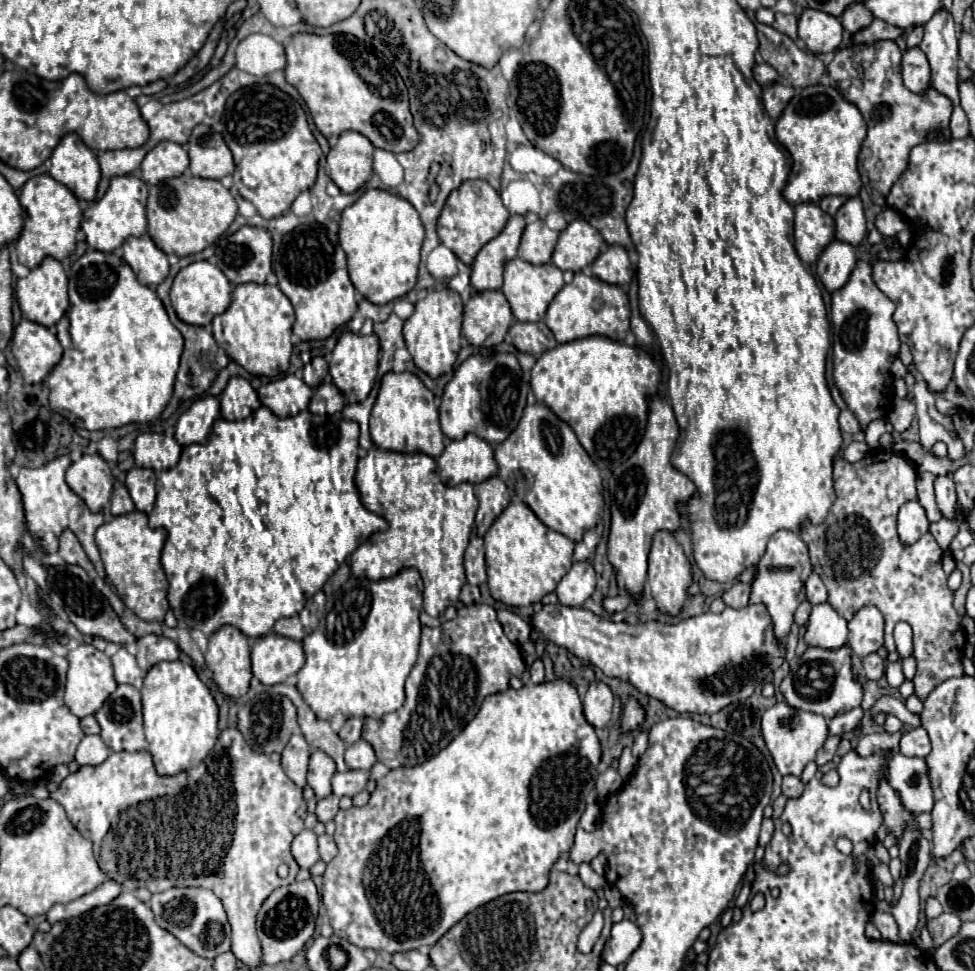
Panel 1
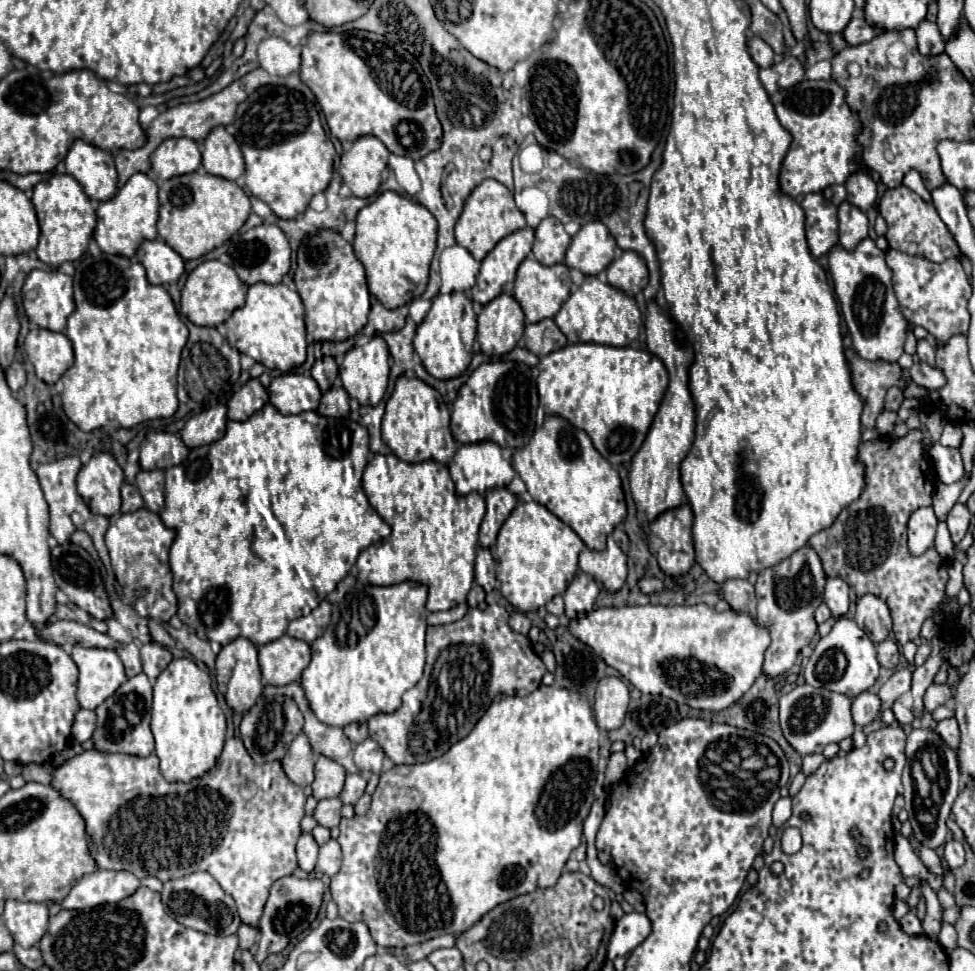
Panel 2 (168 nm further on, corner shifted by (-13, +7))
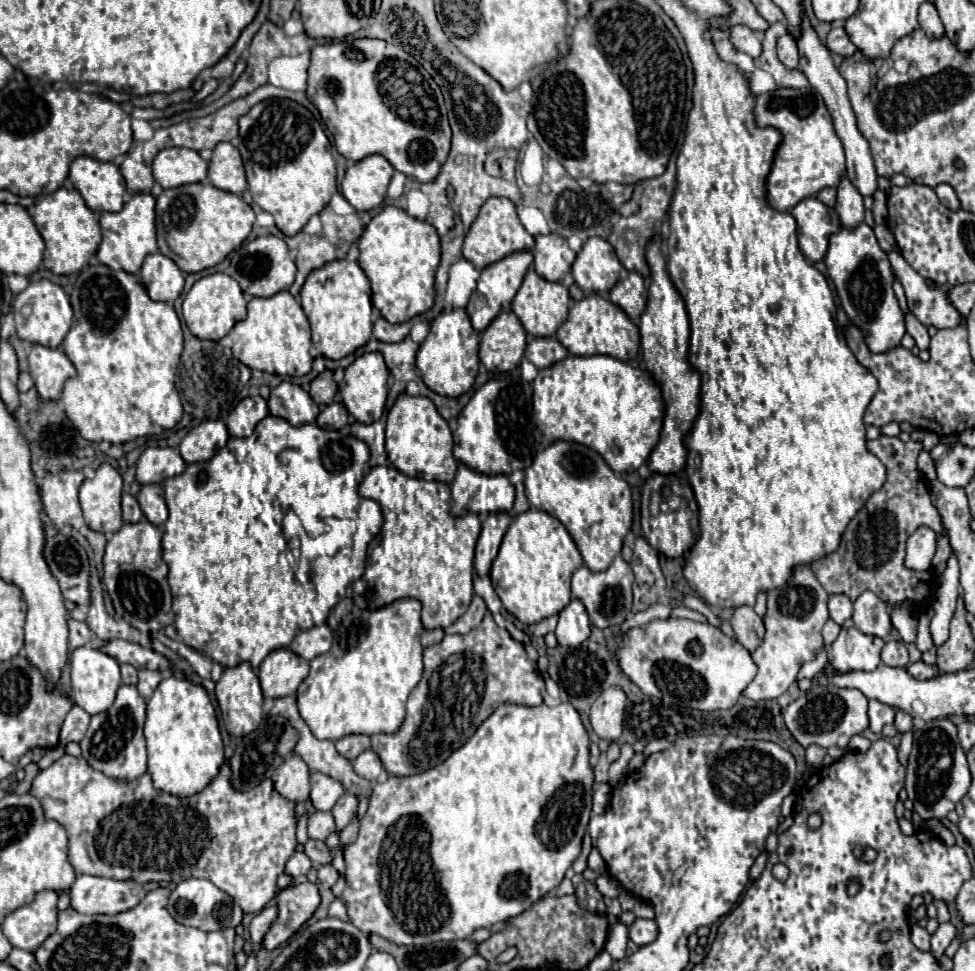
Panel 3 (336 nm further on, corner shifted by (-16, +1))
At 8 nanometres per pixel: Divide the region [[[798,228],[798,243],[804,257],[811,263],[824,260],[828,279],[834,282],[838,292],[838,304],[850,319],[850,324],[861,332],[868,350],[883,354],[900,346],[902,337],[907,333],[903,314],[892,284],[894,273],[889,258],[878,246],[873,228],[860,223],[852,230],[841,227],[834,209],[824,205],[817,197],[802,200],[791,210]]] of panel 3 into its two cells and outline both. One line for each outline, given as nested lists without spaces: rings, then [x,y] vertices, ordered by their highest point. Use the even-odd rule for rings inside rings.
[[[817,197],[802,200],[791,213],[797,222],[798,243],[804,257],[813,264],[823,260],[830,236],[840,231],[837,213]]]
[[[860,223],[852,230],[840,227],[840,231],[830,236],[829,248],[823,260],[828,270],[828,279],[834,282],[838,292],[838,304],[848,315],[850,324],[862,332],[870,352],[883,354],[900,346],[907,332],[905,315],[892,287],[894,273],[889,258],[878,246],[872,229],[865,223]]]

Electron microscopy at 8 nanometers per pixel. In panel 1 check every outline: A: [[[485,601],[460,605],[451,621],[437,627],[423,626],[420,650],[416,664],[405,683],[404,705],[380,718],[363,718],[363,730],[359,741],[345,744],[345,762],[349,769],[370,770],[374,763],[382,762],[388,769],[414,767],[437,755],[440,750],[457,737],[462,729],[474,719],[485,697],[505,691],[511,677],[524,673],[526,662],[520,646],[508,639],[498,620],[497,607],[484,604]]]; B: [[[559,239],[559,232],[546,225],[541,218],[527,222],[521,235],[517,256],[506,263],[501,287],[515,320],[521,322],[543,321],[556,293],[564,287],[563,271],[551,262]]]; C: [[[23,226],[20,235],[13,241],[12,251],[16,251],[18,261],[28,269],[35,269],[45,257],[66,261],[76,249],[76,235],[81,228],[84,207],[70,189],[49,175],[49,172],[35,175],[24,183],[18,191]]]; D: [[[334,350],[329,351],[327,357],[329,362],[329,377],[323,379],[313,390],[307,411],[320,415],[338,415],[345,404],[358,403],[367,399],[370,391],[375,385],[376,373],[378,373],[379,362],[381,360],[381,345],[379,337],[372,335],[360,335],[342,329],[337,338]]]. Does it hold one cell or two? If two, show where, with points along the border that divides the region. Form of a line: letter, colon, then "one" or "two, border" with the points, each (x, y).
A: two, border (361, 738), (363, 737), (371, 745), (378, 761)
B: two, border (516, 256), (534, 263), (550, 262)
C: one
D: two, border (329, 376), (333, 384), (343, 394), (346, 402)

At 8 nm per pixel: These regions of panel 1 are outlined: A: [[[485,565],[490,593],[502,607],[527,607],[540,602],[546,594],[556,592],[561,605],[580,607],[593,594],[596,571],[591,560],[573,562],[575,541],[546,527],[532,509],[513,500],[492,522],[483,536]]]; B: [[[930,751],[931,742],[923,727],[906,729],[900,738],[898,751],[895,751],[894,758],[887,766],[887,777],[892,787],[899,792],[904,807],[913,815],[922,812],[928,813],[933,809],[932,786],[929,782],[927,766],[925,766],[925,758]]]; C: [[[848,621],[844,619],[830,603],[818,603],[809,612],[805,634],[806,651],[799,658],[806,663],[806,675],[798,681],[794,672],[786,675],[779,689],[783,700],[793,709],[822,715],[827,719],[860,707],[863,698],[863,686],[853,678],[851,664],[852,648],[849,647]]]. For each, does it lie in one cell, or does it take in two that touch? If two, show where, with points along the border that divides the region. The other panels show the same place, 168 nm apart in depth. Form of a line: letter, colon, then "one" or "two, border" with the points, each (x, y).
A: two, border (573, 562), (557, 583), (555, 591)
B: two, border (898, 752), (906, 756), (924, 758)
C: two, border (848, 646), (842, 646), (838, 650), (826, 650), (815, 646), (807, 648)

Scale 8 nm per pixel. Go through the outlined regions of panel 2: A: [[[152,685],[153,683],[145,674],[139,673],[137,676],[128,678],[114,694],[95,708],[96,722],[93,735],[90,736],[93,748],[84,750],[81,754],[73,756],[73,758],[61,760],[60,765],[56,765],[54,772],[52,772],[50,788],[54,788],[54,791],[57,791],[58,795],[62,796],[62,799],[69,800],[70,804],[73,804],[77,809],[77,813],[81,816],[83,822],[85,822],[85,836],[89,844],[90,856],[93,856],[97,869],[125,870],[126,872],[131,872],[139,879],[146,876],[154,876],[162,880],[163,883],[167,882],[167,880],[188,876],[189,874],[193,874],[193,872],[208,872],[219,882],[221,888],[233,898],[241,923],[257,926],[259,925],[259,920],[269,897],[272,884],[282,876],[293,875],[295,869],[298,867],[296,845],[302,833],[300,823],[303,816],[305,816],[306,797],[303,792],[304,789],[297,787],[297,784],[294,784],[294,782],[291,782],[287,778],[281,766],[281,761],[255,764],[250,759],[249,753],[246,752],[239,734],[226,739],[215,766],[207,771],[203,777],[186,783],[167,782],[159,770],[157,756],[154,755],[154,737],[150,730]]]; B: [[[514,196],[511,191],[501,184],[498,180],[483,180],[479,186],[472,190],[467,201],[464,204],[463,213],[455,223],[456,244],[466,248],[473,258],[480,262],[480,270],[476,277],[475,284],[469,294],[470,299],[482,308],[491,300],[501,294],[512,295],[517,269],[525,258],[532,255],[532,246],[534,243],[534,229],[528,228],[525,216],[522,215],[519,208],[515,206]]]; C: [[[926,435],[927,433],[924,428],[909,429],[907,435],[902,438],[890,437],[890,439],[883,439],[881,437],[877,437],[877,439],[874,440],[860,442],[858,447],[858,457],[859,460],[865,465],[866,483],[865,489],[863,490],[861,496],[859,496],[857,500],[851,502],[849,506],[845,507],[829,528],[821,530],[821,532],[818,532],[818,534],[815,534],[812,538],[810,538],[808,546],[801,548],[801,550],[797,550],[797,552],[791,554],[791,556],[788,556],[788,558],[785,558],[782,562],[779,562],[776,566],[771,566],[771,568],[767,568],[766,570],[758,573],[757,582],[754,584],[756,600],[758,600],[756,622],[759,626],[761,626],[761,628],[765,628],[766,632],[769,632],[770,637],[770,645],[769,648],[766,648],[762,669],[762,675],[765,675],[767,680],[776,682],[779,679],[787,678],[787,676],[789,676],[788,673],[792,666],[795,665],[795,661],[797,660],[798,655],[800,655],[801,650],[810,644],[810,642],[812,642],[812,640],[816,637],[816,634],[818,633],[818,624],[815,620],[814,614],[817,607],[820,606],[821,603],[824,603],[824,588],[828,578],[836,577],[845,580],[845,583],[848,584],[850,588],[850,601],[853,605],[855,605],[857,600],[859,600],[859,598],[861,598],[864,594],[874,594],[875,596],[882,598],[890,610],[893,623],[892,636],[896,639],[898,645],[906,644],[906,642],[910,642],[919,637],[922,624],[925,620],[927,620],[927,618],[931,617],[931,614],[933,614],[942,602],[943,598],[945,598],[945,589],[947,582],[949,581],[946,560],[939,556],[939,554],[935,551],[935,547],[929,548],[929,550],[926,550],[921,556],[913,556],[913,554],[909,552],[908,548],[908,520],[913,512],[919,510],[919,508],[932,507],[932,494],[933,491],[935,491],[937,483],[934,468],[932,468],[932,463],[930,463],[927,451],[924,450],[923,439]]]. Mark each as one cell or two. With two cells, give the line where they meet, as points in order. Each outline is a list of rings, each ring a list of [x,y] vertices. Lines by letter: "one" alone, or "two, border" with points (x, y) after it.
A: two, border (92, 750), (103, 751), (106, 754), (138, 756), (153, 753)
B: two, border (526, 227), (521, 227), (505, 235), (480, 262)
C: two, border (808, 546), (815, 552), (820, 560), (822, 570), (828, 577)

